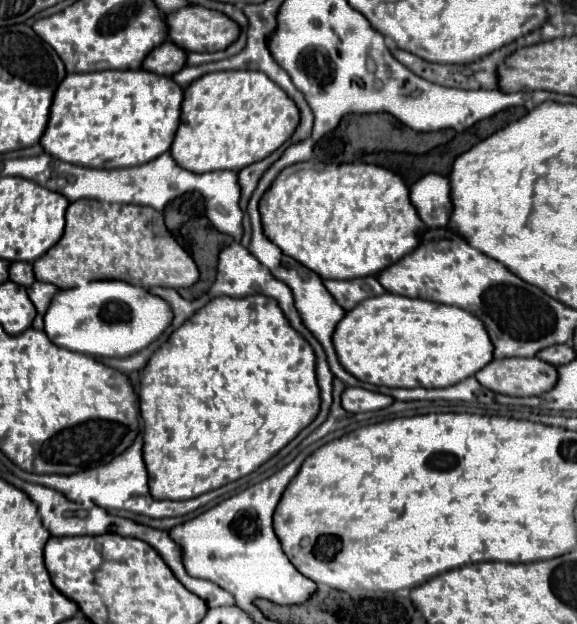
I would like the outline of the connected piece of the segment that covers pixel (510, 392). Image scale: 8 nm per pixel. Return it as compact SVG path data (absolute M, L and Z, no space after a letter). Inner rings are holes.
M502 358L488 362L476 380L506 396L540 396L554 388L558 372L552 364L538 358Z

